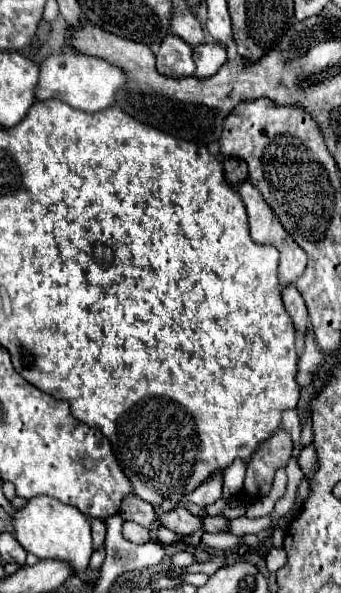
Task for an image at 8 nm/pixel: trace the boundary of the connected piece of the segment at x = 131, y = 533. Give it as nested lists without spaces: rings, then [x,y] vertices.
[[[125,522],[123,524],[123,538],[133,542],[133,544],[145,544],[151,540],[151,534],[147,528],[135,524],[135,522]]]

